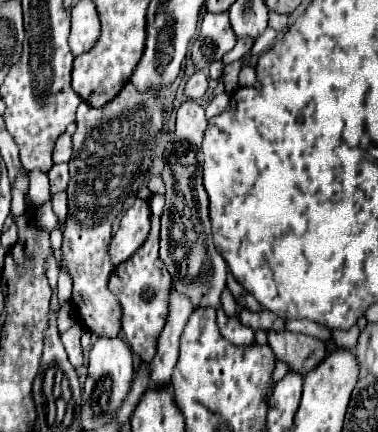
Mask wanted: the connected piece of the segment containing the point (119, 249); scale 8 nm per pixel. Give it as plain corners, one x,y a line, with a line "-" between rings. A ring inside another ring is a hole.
137,198
135,204
125,212
119,230
113,234
109,244
109,256
115,266
125,262
145,242
149,226
149,204
147,200

